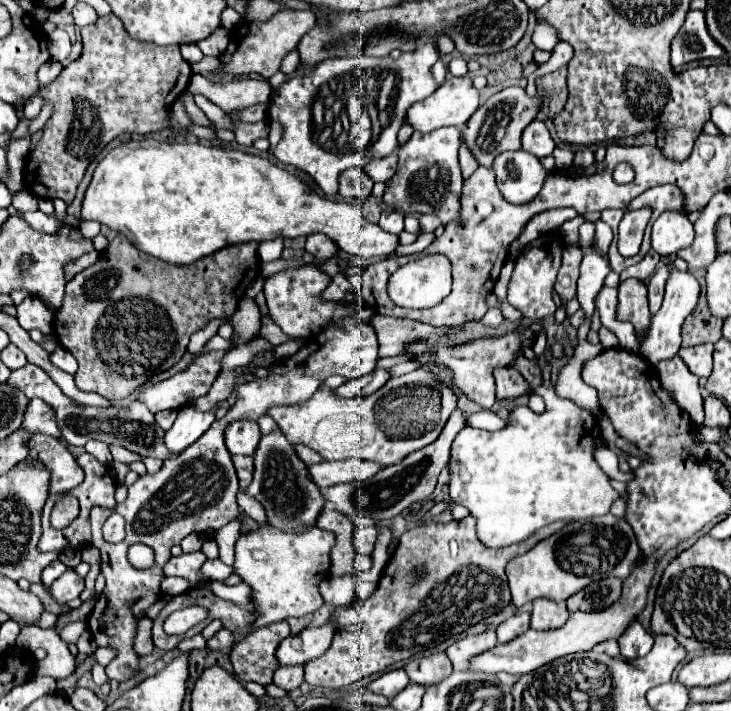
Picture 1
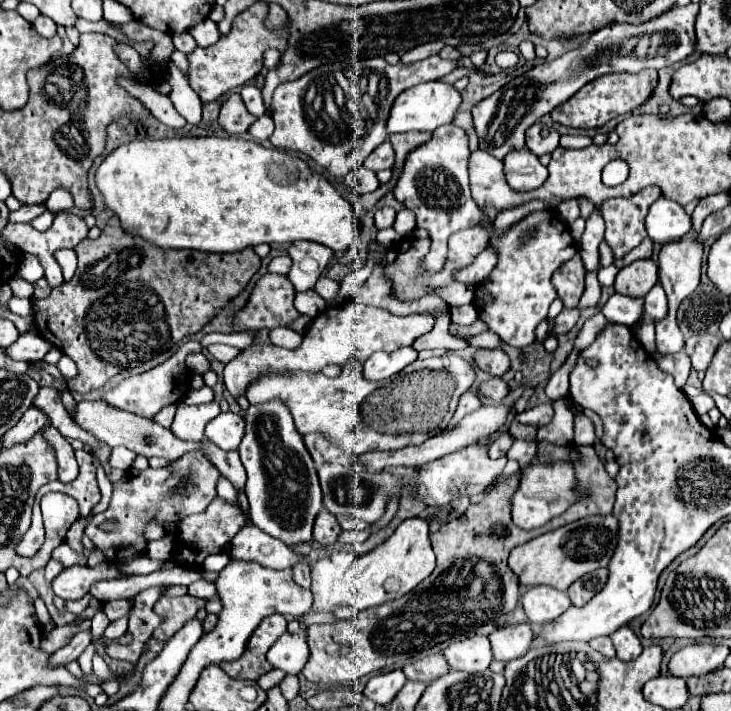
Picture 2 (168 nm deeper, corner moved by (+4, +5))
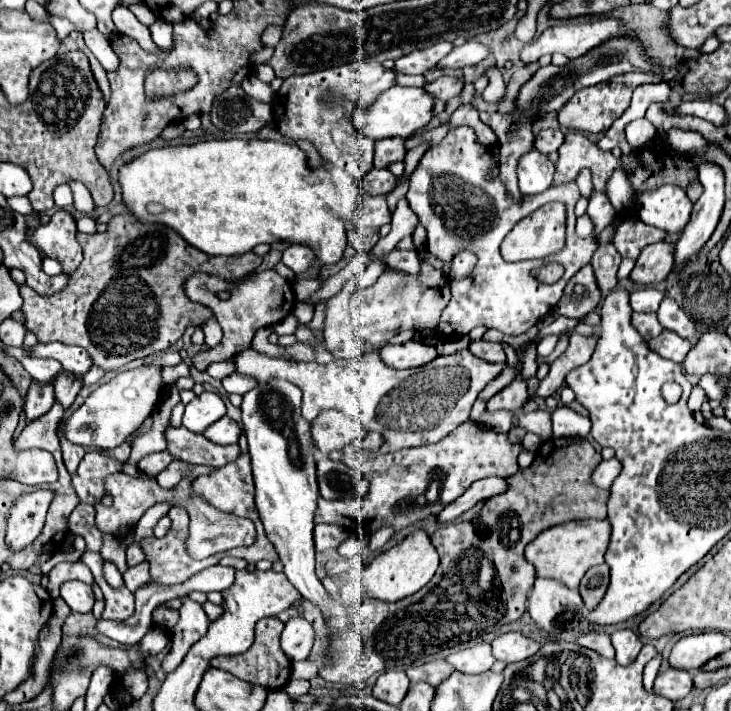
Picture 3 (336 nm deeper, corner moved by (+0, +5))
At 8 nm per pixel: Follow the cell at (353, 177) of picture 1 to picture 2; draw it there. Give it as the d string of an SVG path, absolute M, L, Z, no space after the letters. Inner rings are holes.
M358 166L350 174L346 174L346 184L350 188L354 188L358 194L362 194L362 192L374 192L380 186L376 174L372 170L364 168L364 166Z

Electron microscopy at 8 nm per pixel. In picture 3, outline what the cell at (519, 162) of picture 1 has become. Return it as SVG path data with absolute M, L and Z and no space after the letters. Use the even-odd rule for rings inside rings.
M530 150L518 160L518 182L522 194L540 194L552 186L554 164L546 154Z

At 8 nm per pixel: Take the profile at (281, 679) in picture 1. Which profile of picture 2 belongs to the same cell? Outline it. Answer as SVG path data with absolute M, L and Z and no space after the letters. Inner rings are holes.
M284 632L268 650L268 662L286 674L300 674L308 662L306 634Z

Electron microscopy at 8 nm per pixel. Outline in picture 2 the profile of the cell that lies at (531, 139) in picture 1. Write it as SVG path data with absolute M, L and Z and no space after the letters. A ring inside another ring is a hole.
M536 122L526 132L526 146L536 156L550 154L552 150L558 148L558 144L560 144L560 134L554 128L544 126L542 122Z

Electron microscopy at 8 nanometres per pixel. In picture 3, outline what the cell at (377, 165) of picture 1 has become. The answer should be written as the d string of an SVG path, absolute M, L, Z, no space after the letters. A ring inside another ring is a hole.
M384 138L376 140L376 150L374 150L374 166L376 168L388 168L388 164L404 160L406 148L402 138Z

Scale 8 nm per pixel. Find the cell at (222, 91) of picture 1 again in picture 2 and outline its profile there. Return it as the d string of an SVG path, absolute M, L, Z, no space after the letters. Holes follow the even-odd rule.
M232 94L232 96L228 98L228 102L222 104L218 122L220 122L220 126L222 126L228 134L238 136L238 134L244 134L244 132L252 126L252 122L256 122L256 116L252 116L252 114L246 110L246 106L244 106L240 94Z

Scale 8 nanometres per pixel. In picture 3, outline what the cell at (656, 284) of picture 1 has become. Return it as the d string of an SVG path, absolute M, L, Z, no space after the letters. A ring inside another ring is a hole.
M664 298L664 300L660 302L658 322L662 324L662 328L674 330L674 332L678 332L682 338L688 338L688 340L692 340L694 334L696 334L694 322L680 310L680 306L678 306L672 298Z

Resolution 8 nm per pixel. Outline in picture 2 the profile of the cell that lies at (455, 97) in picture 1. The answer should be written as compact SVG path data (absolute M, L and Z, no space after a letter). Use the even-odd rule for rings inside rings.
M428 82L428 84L420 84L420 86L412 86L408 90L404 90L396 102L392 104L388 122L386 122L386 132L394 134L394 132L410 132L410 130L428 130L434 132L436 128L450 124L454 120L454 114L458 110L462 96L460 92L444 82Z

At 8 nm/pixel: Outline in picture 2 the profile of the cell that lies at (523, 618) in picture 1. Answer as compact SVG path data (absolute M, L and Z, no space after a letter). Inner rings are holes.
M530 624L502 626L488 636L492 644L492 656L500 662L510 662L524 656L534 642L534 632Z

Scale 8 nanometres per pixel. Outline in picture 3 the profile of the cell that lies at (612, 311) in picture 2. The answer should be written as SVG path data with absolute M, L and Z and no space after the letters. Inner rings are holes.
M644 288L630 294L630 306L634 312L656 312L662 298L664 298L664 292L656 288Z

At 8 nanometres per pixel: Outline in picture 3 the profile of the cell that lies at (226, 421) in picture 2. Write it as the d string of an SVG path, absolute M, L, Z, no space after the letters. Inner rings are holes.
M224 416L224 418L220 418L220 422L214 422L212 426L208 426L204 436L210 442L216 442L216 444L222 444L222 446L238 444L238 440L240 440L240 426L230 416Z

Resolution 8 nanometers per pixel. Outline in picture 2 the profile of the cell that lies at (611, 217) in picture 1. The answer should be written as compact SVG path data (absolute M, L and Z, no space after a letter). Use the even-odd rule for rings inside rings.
M648 186L632 198L612 198L600 204L606 220L606 242L612 246L614 256L620 258L638 246L644 236L644 218L650 204L662 192L656 186Z

